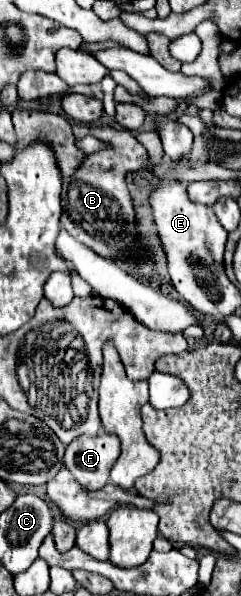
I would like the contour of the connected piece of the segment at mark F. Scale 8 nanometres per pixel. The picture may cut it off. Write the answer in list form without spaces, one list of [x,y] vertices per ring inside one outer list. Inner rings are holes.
[[[99,432],[97,436],[81,436],[75,438],[63,456],[63,464],[65,468],[75,476],[75,480],[87,488],[87,490],[101,490],[107,482],[109,482],[109,470],[113,466],[113,462],[119,456],[119,438],[115,434],[107,434],[107,432]]]

